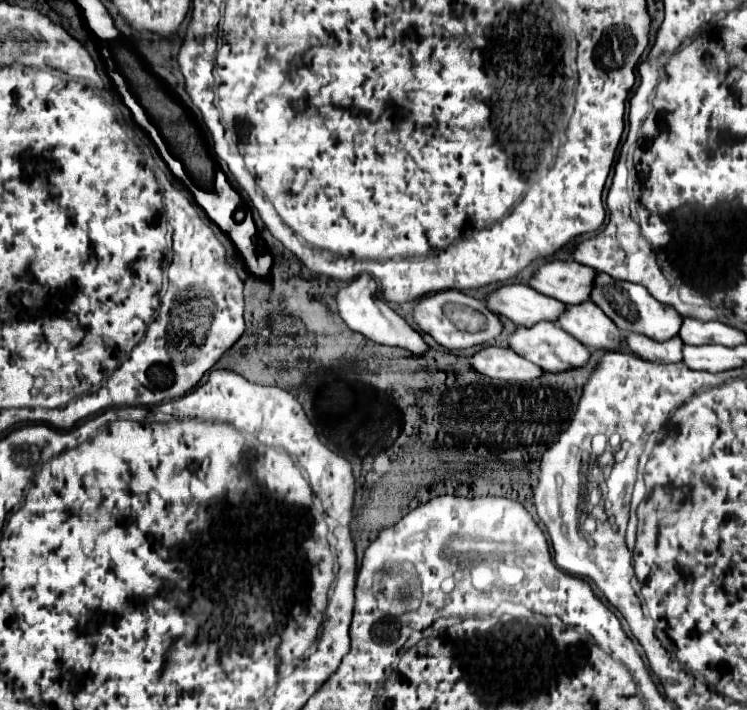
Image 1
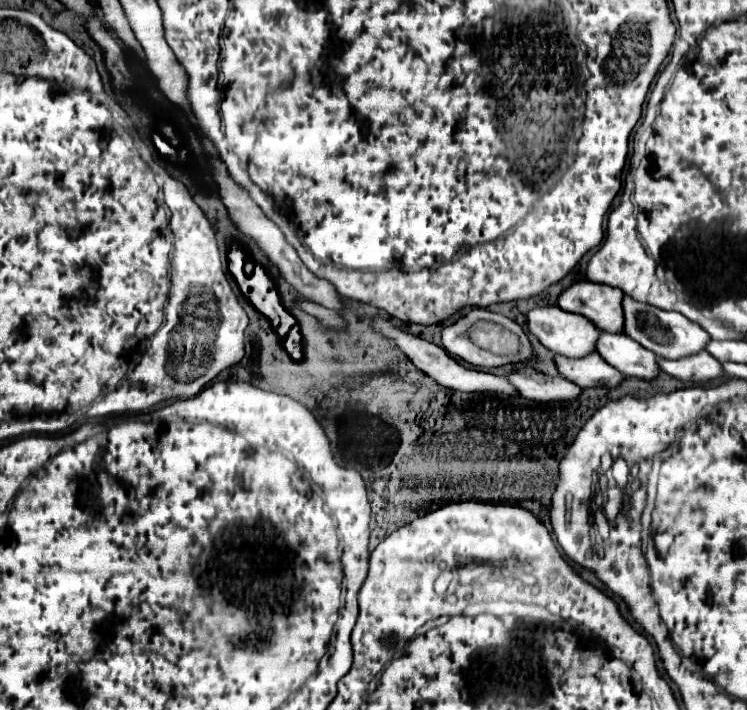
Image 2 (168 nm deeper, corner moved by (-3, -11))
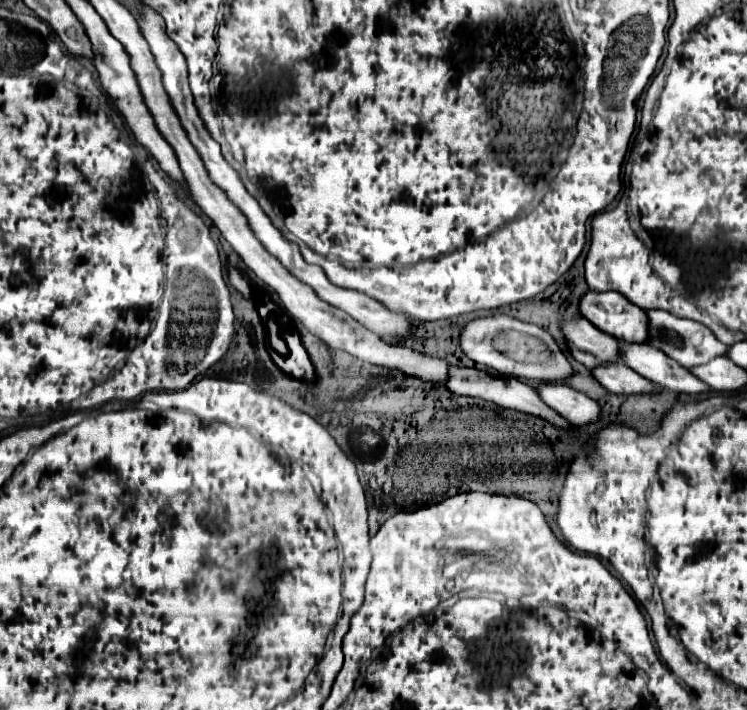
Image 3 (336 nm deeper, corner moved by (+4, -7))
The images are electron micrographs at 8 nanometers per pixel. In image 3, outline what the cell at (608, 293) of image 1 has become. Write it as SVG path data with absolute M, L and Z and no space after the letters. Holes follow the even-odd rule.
M645 311L645 313L649 317L647 341L653 347L661 349L667 357L681 363L683 367L695 367L695 365L701 365L701 363L725 353L725 345L721 341L717 341L715 335L705 325L701 325L697 321L691 321L691 319L675 317L667 311Z

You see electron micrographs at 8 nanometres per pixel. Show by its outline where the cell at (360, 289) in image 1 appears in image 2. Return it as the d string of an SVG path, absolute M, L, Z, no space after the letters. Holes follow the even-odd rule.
M374 317L372 321L372 327L380 333L384 333L386 337L390 337L408 357L410 361L420 369L424 371L426 375L430 375L434 381L438 381L440 385L448 387L448 389L454 389L454 391L464 391L464 393L482 393L482 391L492 391L492 393L502 393L502 395L514 395L518 397L520 393L516 391L516 387L512 387L512 383L508 383L508 379L504 379L502 375L492 375L492 373L484 373L484 371L478 371L478 369L468 369L464 365L460 365L454 357L450 357L440 345L434 345L430 341L424 341L420 337L414 337L414 335L408 335L396 327L392 327L388 321L380 319L380 317Z

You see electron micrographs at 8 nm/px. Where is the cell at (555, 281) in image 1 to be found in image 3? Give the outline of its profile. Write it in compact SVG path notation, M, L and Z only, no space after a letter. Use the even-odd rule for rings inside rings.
M589 289L579 299L579 311L597 329L615 339L627 343L645 343L645 311L629 303L617 291L599 293Z

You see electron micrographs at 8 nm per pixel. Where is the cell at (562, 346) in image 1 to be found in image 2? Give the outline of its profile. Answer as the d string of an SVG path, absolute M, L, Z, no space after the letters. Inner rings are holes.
M590 353L584 359L556 355L556 363L560 375L580 387L618 387L624 381L624 375L608 365L598 353Z

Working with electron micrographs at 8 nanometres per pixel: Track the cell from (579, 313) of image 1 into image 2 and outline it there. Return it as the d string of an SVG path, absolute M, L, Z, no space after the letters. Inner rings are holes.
M602 331L596 351L604 361L608 361L624 375L644 381L652 381L660 375L656 355L652 355L652 351L648 351L646 347L640 347L640 343L636 343L634 339L628 339L628 335L612 335Z

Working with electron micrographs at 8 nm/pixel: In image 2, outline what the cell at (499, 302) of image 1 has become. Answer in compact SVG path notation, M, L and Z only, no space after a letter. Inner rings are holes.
M536 307L528 313L528 327L530 333L538 337L538 341L552 349L554 353L560 353L564 357L584 357L592 351L596 351L596 339L600 337L600 329L584 319L584 315L576 315L576 313L568 313L560 307Z

